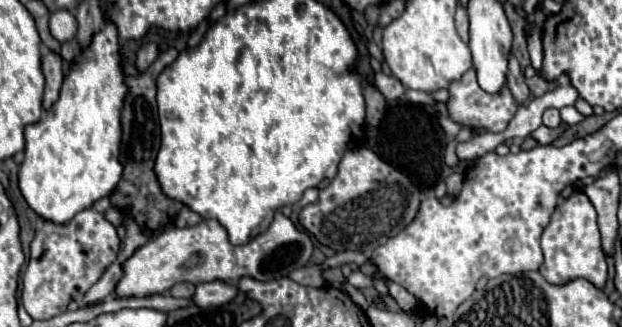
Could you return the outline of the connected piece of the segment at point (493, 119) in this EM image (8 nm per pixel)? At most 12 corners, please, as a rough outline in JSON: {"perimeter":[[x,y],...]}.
{"perimeter":[[475,67],[449,85],[447,113],[461,127],[501,133],[517,113],[505,85],[491,95]]}

